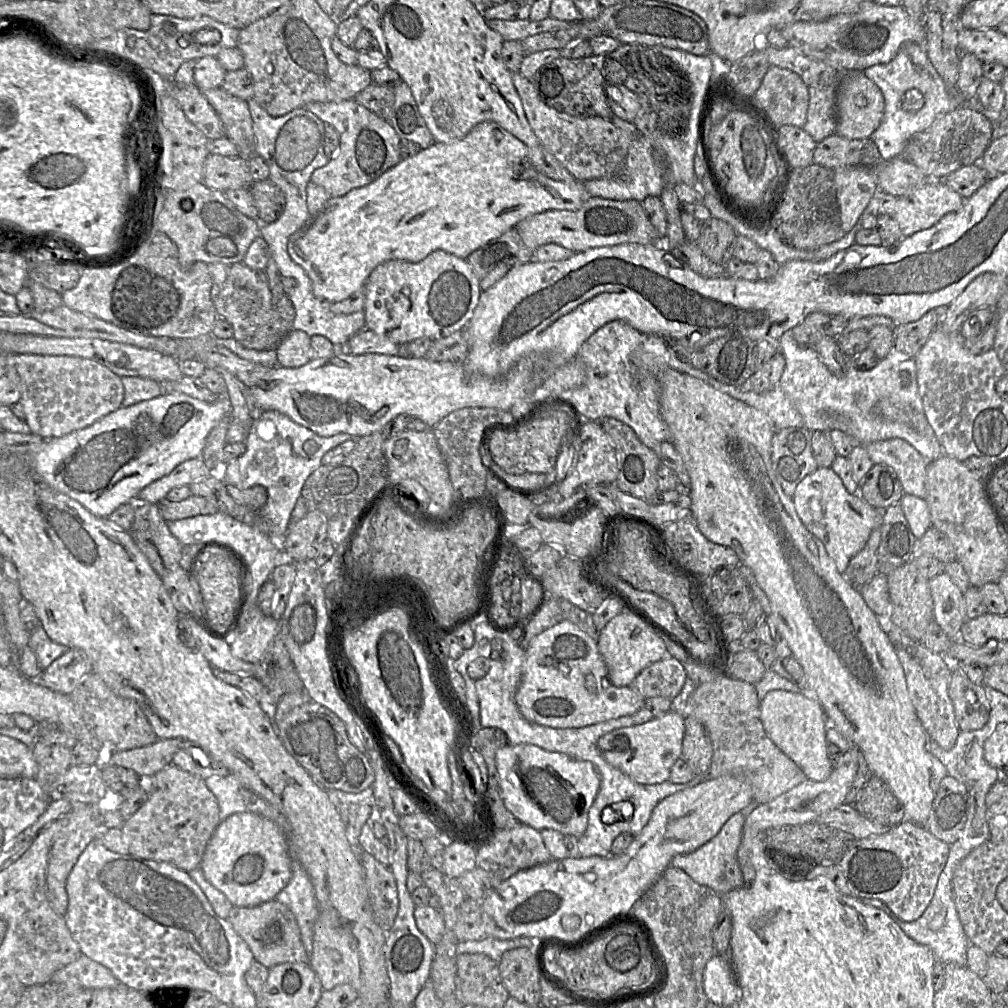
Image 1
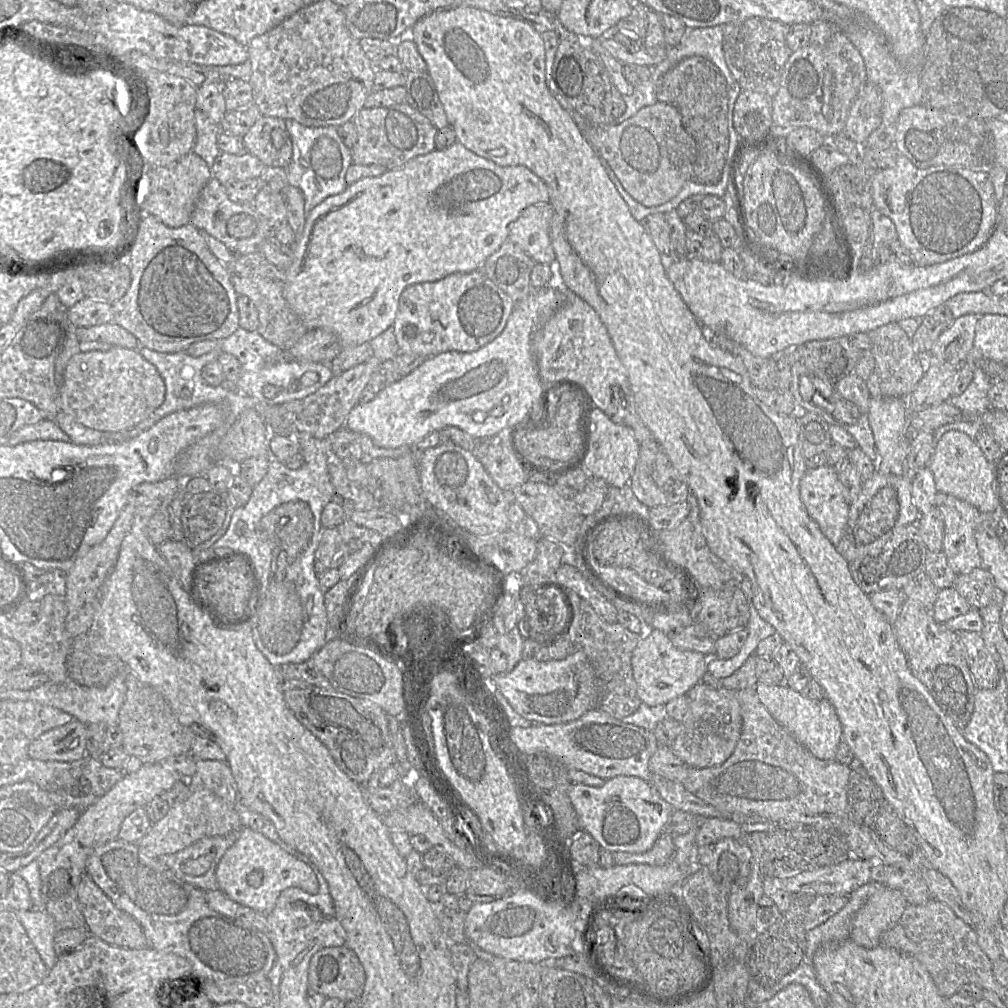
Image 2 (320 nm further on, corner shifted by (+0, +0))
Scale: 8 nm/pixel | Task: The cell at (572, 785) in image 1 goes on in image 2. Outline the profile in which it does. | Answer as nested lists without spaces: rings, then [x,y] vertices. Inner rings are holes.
[[[616,776],[601,787],[572,784],[569,798],[576,811],[579,827],[610,852],[643,853],[648,851],[667,824],[674,808],[652,786],[635,776]]]

